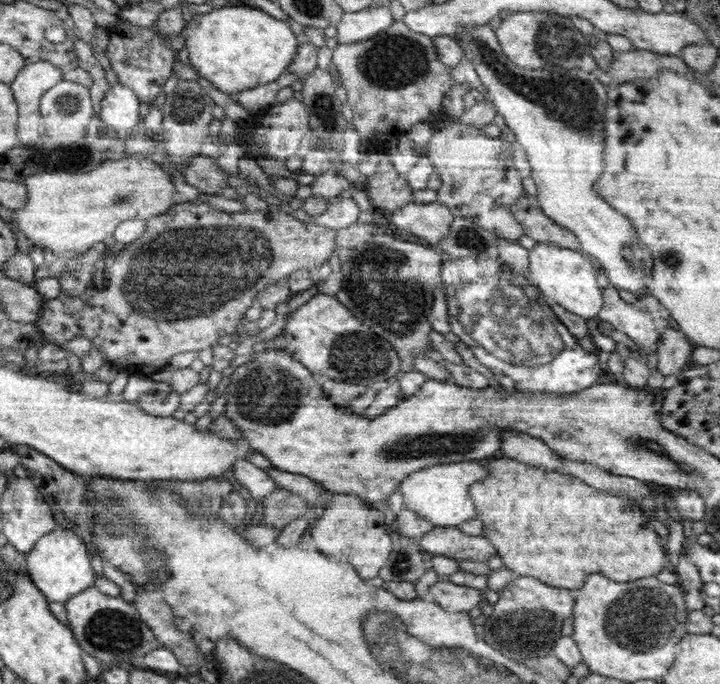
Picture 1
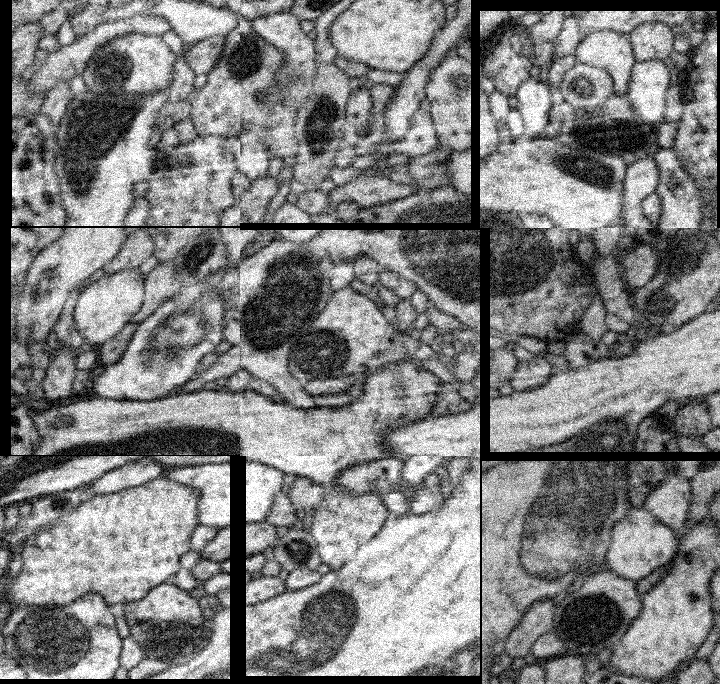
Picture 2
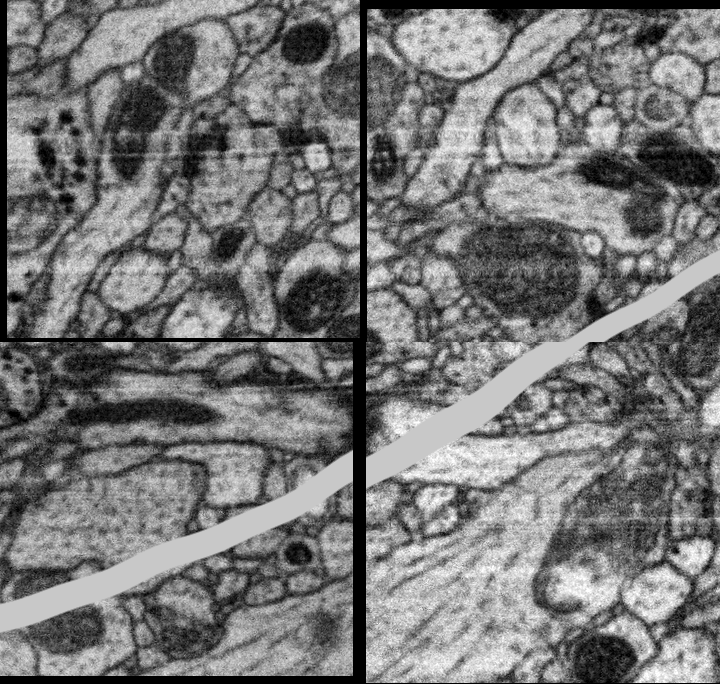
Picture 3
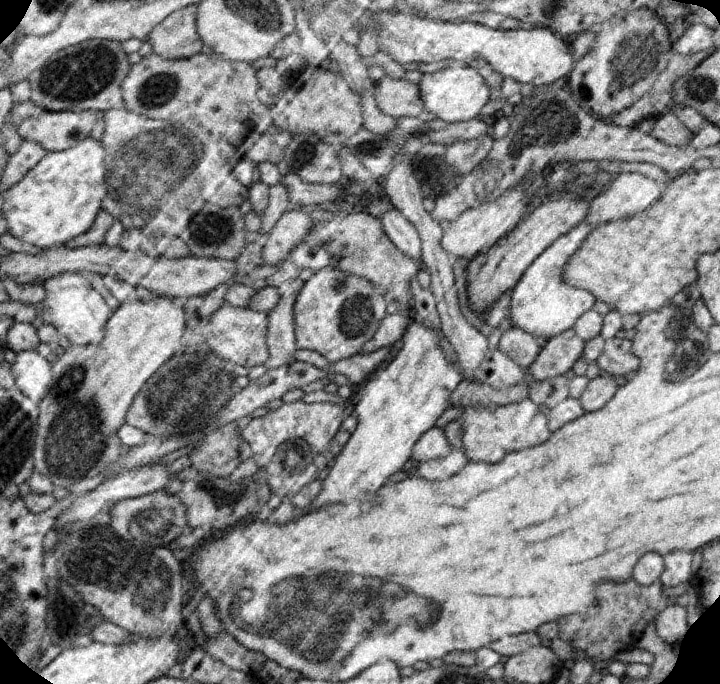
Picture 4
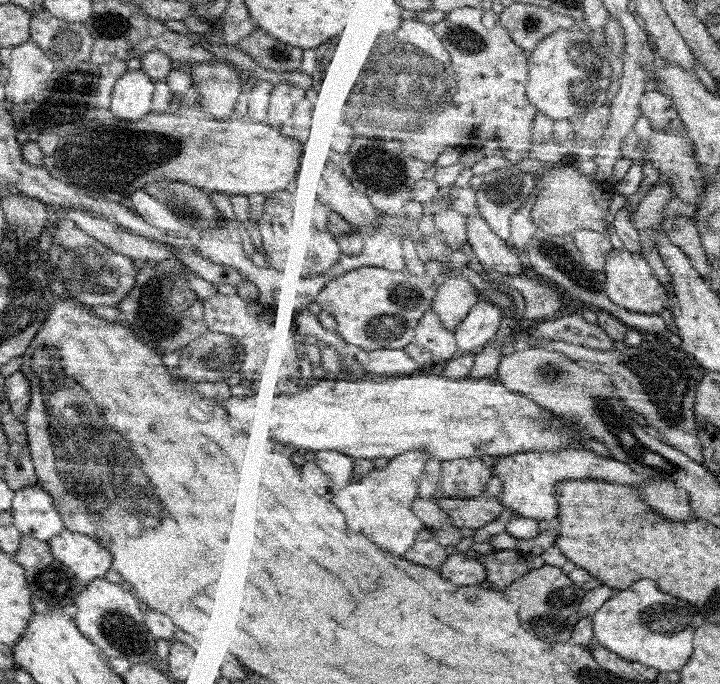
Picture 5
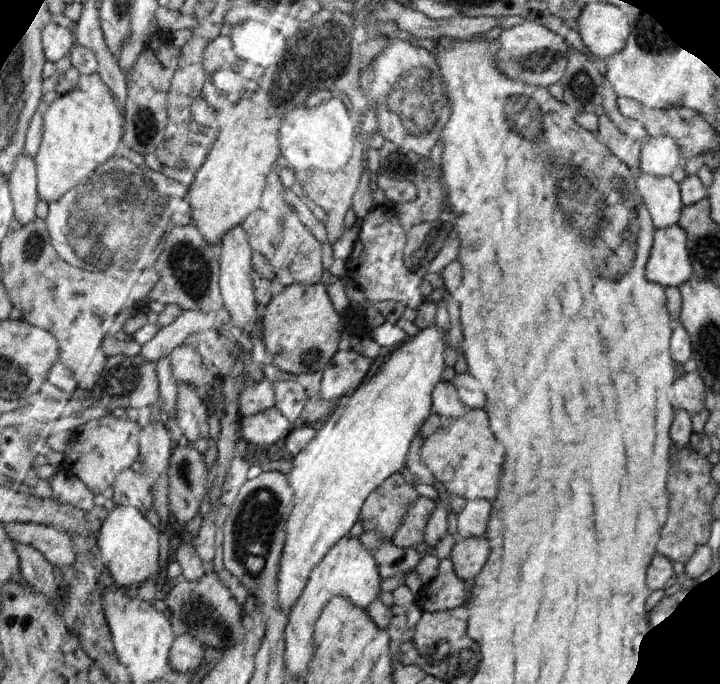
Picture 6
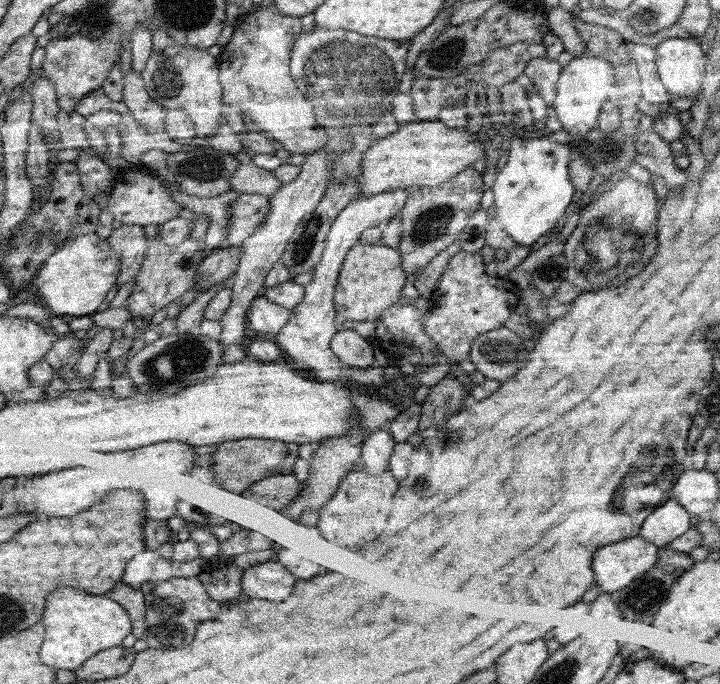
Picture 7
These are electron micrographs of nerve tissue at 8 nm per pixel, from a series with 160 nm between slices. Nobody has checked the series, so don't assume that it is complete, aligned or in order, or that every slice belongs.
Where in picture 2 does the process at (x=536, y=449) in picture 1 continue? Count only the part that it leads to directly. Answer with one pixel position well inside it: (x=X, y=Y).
(x=133, y=474)

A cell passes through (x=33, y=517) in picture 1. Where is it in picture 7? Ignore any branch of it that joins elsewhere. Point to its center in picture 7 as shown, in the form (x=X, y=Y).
(x=671, y=520)

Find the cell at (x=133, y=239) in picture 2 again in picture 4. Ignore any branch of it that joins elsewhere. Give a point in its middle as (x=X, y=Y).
(x=398, y=100)

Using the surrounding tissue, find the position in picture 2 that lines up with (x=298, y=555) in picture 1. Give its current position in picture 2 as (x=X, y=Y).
(x=404, y=538)

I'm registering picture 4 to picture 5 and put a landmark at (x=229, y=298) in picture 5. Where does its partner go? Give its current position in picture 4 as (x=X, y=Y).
(x=254, y=420)

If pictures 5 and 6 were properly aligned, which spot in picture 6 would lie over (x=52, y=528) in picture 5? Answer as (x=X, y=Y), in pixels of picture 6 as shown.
(x=658, y=211)

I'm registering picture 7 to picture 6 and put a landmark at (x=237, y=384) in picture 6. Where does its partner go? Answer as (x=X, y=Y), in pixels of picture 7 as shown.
(x=282, y=265)

